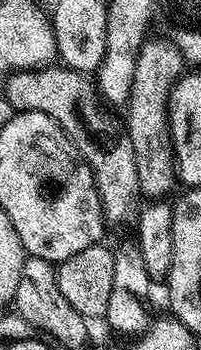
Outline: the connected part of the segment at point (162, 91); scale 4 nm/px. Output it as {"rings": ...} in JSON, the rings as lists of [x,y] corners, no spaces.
{"rings":[[[150,38],[140,49],[133,70],[129,102],[124,112],[124,125],[132,142],[132,150],[136,154],[136,170],[140,174],[143,193],[150,198],[165,197],[165,192],[176,184],[174,146],[170,142],[166,95],[174,82],[172,74],[178,76],[183,73],[182,64],[184,65],[184,57],[173,41]]]}

